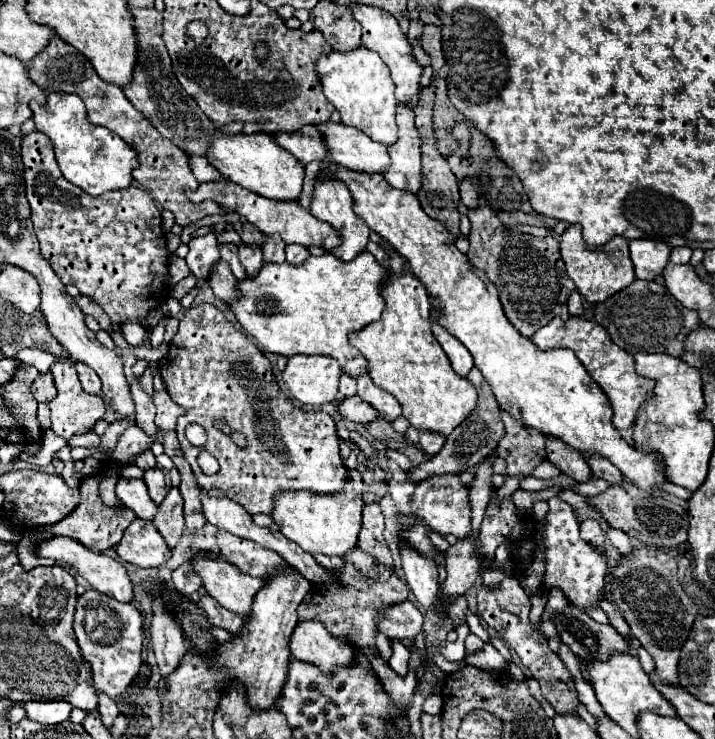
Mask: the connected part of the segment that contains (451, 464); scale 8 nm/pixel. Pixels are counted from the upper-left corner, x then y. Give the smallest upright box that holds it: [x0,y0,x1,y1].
[406,366,504,484]

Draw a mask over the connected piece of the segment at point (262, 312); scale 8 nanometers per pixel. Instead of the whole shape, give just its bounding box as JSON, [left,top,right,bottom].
[232,250,388,378]

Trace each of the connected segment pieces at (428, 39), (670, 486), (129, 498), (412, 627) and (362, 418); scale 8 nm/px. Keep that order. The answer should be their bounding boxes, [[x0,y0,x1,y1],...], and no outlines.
[[422,25,444,76],[662,483,693,500],[116,478,158,520],[380,602,422,640],[338,396,378,424]]

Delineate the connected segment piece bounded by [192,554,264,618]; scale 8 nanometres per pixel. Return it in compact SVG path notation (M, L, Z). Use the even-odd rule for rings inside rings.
M202 554L194 556L194 570L200 574L206 592L226 606L230 612L244 618L250 616L254 596L264 588L260 578L242 574L232 564L224 562L220 556L206 558Z

